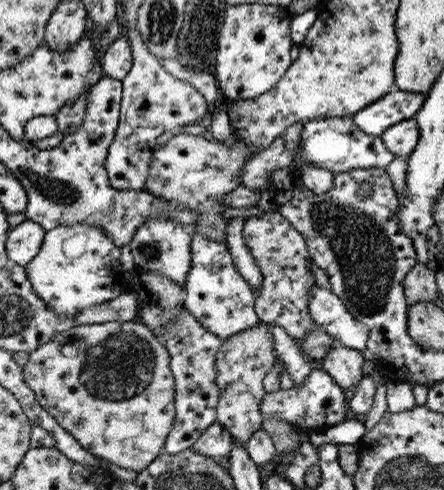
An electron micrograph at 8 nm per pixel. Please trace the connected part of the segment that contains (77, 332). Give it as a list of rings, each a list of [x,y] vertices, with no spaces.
[[[110,321],[104,324],[80,325],[58,334],[50,340],[50,343],[40,346],[29,355],[28,363],[22,367],[26,384],[35,392],[39,405],[48,414],[51,414],[56,422],[82,445],[84,450],[90,451],[98,458],[107,460],[110,464],[116,464],[126,470],[135,470],[137,473],[152,464],[164,451],[166,439],[176,420],[176,378],[171,367],[172,355],[169,353],[169,349],[149,327],[134,321]]]

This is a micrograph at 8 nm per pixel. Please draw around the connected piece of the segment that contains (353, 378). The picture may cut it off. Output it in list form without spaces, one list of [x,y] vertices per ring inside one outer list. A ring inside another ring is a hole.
[[[336,341],[329,353],[319,362],[319,366],[336,379],[338,386],[347,388],[358,386],[365,377],[362,373],[364,357],[352,347],[344,347]]]

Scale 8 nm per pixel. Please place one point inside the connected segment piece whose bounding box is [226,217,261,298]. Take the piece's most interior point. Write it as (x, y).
(245, 263)

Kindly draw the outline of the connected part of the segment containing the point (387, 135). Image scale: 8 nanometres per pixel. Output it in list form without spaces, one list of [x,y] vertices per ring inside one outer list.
[[[406,119],[398,122],[398,125],[390,126],[385,133],[379,136],[394,156],[408,158],[416,149],[418,143],[418,124],[416,119]]]

